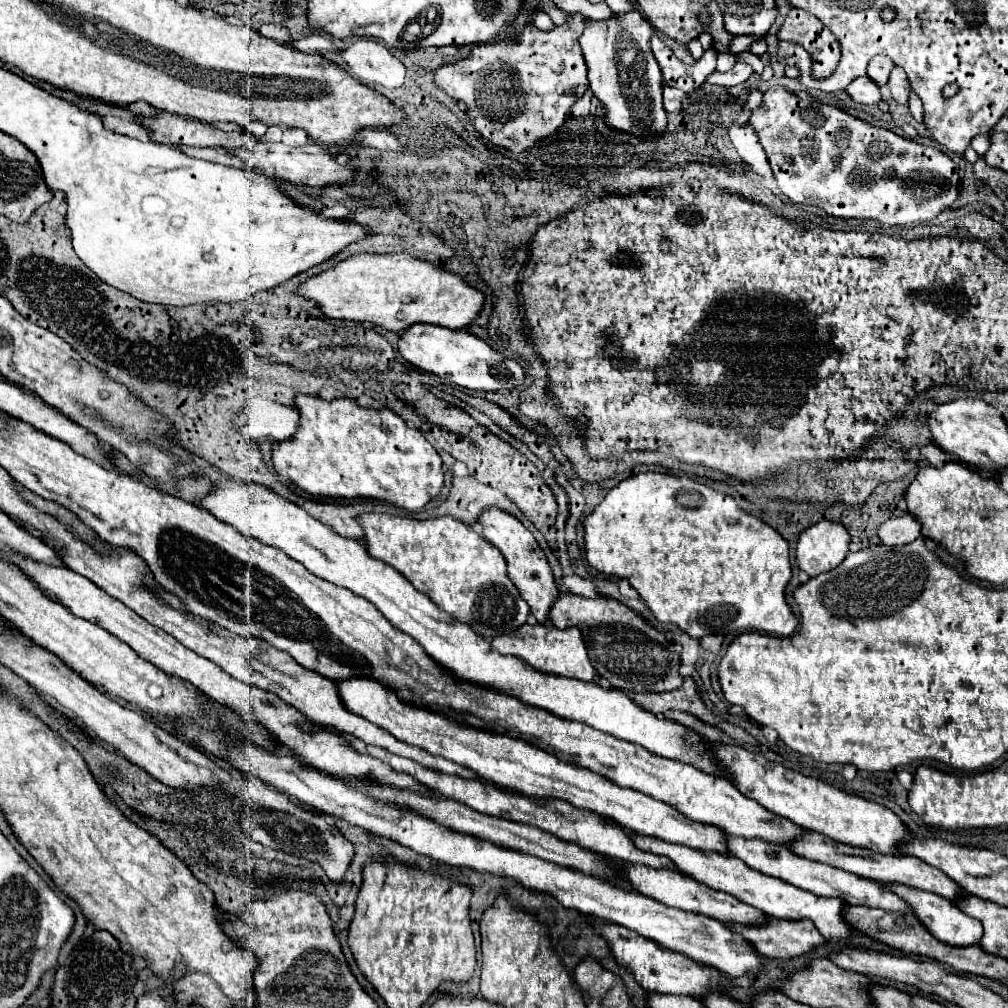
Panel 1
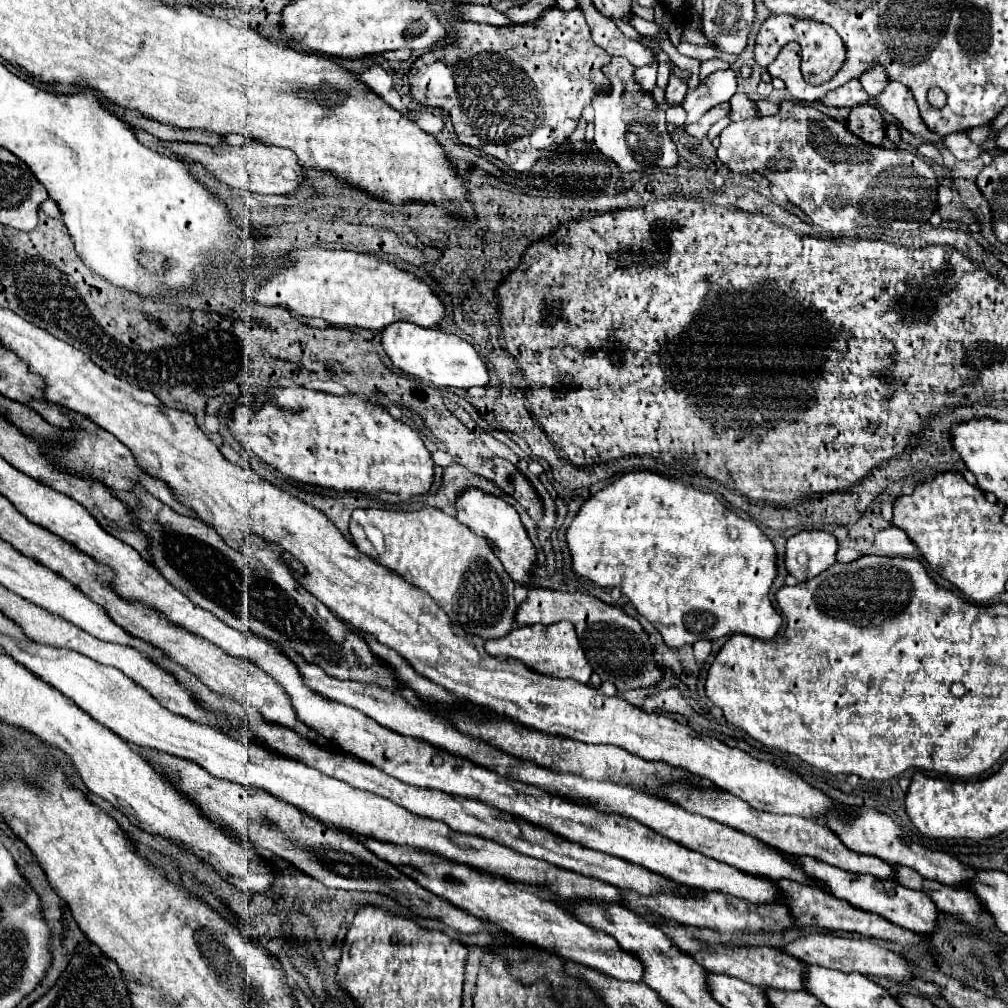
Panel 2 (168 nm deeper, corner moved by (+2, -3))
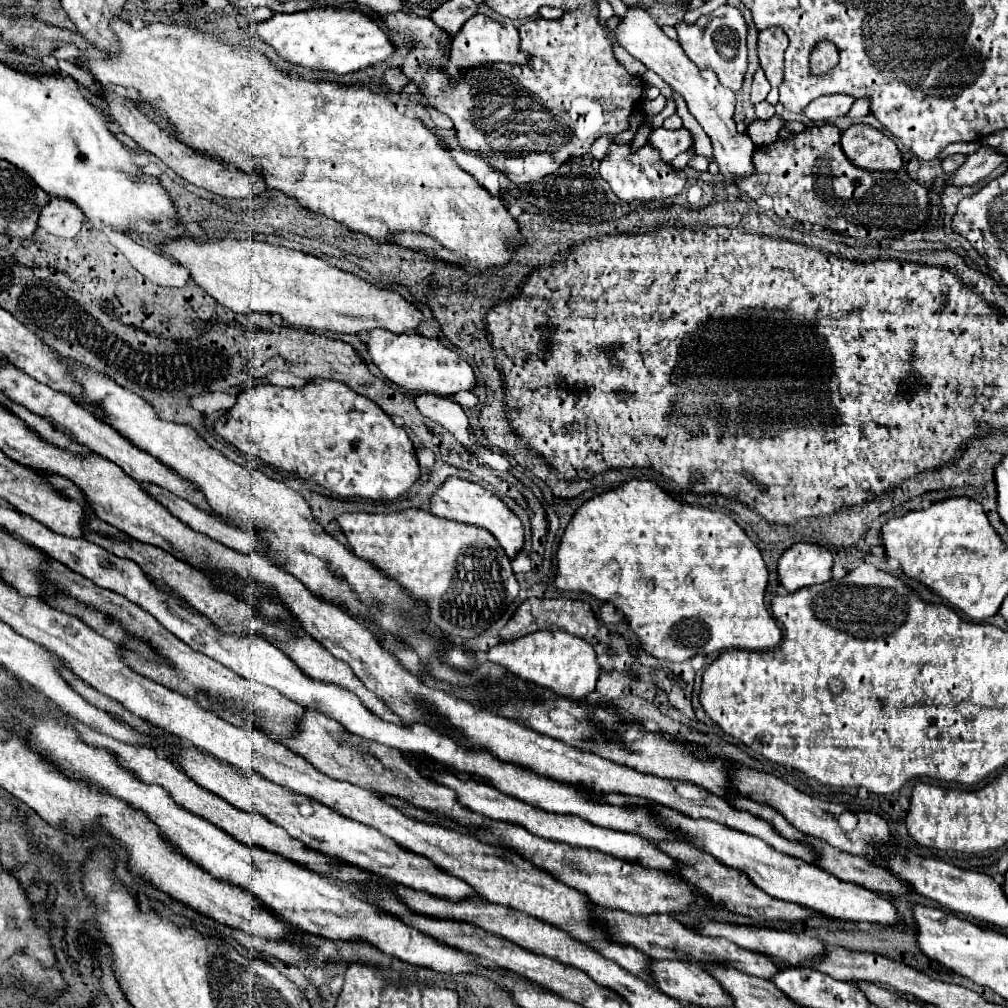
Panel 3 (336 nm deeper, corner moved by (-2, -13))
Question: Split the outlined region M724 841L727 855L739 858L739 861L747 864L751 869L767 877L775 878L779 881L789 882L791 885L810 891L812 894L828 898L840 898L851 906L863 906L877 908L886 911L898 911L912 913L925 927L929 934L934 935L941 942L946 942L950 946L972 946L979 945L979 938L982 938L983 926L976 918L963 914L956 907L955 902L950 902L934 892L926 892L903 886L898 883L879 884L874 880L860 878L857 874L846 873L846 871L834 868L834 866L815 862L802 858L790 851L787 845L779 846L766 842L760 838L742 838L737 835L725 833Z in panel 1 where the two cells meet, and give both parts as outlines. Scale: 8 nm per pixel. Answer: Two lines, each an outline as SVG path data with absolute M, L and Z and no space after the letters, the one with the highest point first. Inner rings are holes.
M725 833L724 841L727 855L739 858L739 861L747 864L751 869L767 877L775 878L779 881L789 882L791 885L810 891L812 894L828 898L840 898L851 906L863 906L868 908L877 908L886 911L898 911L911 913L911 908L905 905L905 901L895 897L894 894L884 889L879 882L867 878L860 878L857 874L846 873L846 871L834 868L834 866L815 862L802 858L790 851L787 845L779 846L766 842L760 838L742 838L737 835Z
M898 883L881 884L884 889L894 894L895 897L905 901L905 905L911 908L911 913L919 920L922 926L925 927L929 934L934 935L941 942L946 942L950 946L972 946L972 944L979 945L979 938L982 938L983 926L976 918L972 918L963 914L959 908L956 907L955 902L950 902L946 898L942 898L934 892L926 892L912 888L911 886L903 886Z

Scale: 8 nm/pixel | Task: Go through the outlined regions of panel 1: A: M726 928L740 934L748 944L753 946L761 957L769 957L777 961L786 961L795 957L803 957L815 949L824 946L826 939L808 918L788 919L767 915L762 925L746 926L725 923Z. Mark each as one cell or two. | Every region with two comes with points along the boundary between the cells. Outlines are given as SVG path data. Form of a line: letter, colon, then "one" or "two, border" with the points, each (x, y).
A: one

